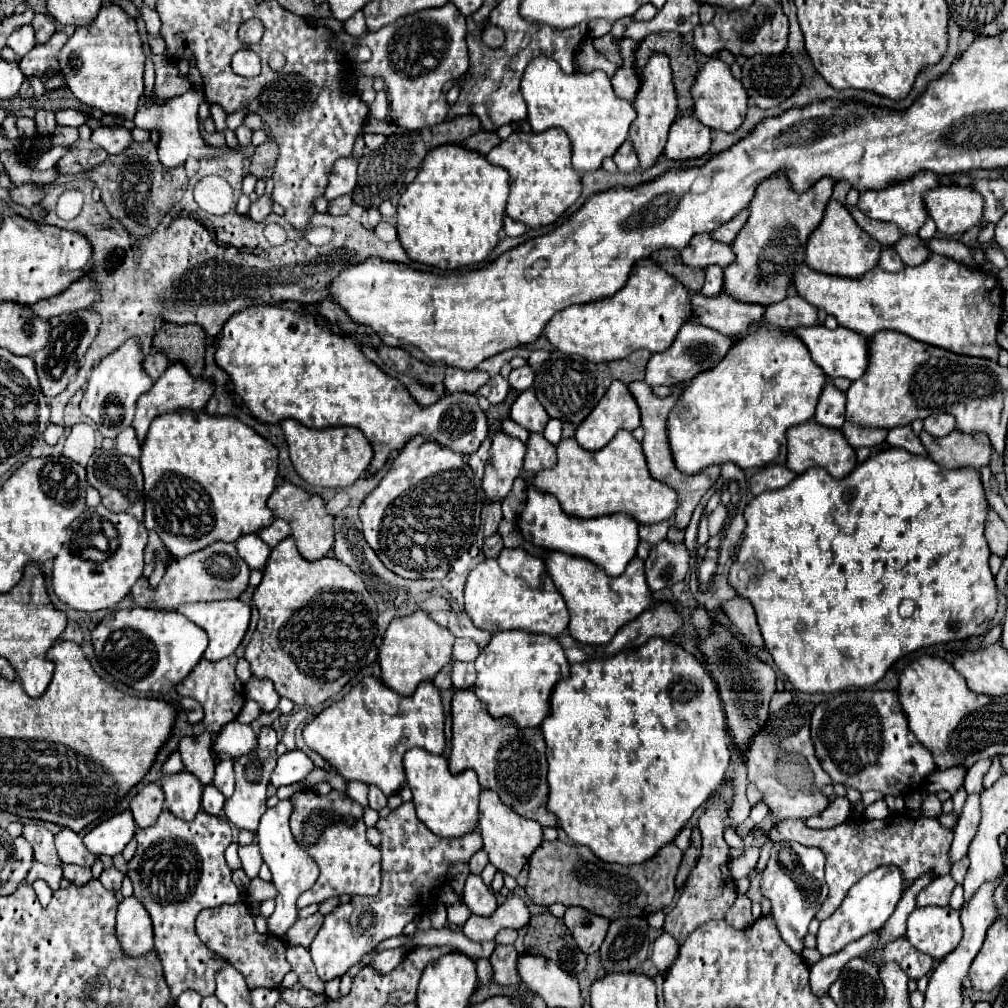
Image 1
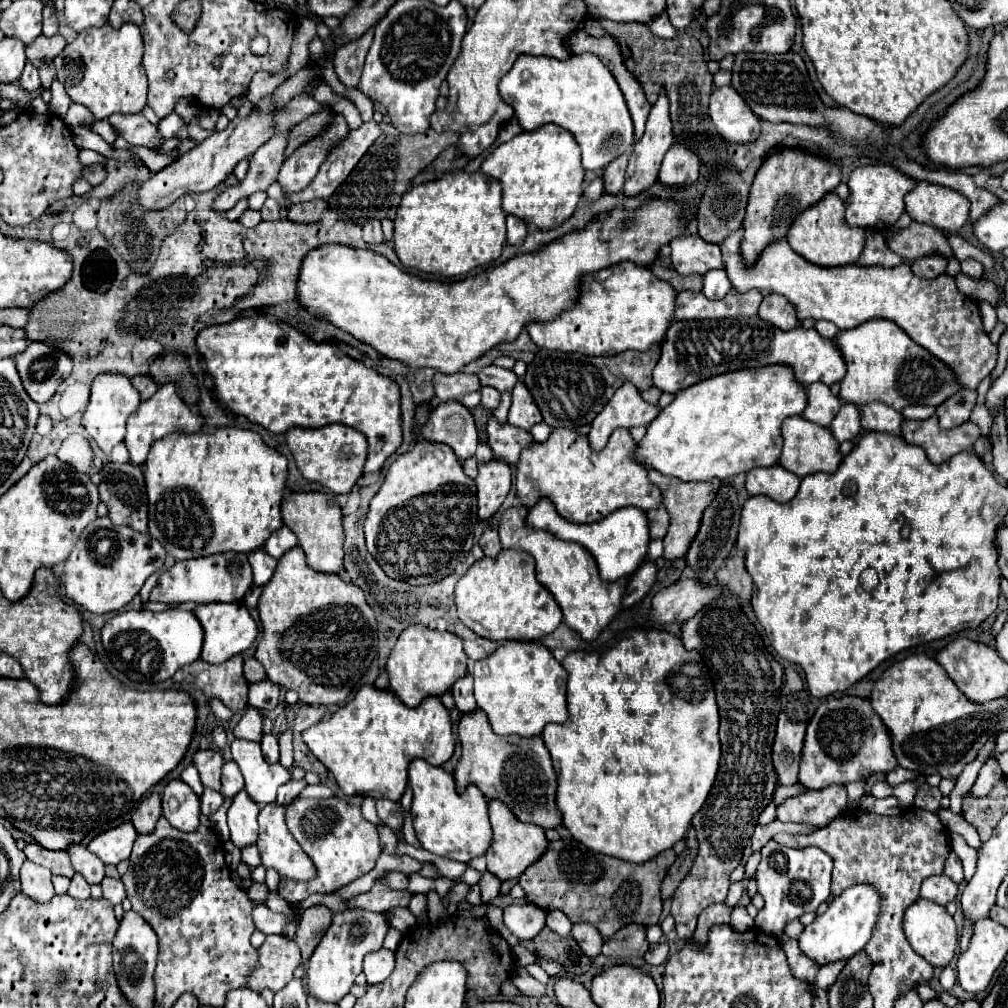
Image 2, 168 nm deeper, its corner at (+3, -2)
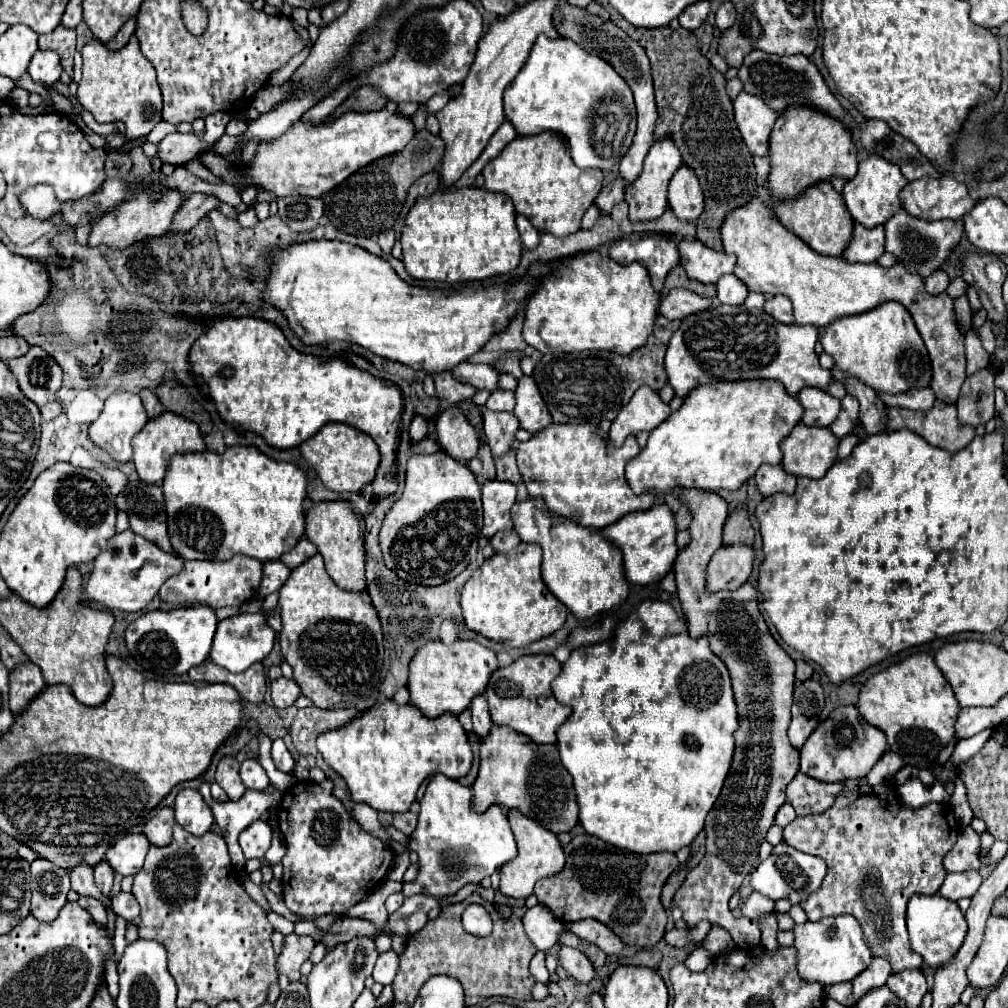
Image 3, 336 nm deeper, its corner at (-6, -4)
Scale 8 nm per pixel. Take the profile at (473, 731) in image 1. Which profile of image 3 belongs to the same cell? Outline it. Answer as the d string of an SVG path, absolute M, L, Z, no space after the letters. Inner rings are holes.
M494 726L490 736L480 742L480 770L472 786L476 812L486 812L492 804L506 810L518 808L524 816L542 824L554 834L570 832L578 824L578 804L572 776L564 770L554 744L534 744L528 736L508 726Z

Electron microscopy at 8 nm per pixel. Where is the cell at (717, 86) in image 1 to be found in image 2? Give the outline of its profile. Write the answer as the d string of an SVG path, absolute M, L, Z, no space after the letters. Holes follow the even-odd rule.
M733 86L713 88L709 98L709 118L719 136L727 142L751 142L759 136L759 118L739 98Z

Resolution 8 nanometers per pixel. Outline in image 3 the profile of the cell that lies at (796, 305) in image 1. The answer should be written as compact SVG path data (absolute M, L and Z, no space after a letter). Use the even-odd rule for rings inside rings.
M772 296L766 300L764 310L774 316L778 322L782 324L792 324L794 322L794 314L792 314L792 304L786 296Z

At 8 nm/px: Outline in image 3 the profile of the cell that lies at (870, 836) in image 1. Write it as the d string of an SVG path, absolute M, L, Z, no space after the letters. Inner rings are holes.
M844 780L844 792L836 798L836 804L828 808L828 812L818 816L796 818L792 824L784 828L784 842L792 848L820 856L828 864L828 872L820 884L820 888L808 896L802 904L810 922L816 922L826 916L850 914L856 916L864 940L872 952L872 956L882 956L892 962L892 970L900 972L904 968L922 968L922 958L910 948L908 932L906 932L906 904L914 894L936 894L940 884L944 882L946 870L942 866L942 858L952 850L958 838L958 820L950 804L926 804L920 808L912 808L902 802L894 782L882 782L878 786L870 786L864 780Z

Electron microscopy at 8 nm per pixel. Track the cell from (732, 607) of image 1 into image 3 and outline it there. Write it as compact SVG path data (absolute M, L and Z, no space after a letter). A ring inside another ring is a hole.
M746 502L730 512L728 522L724 526L724 544L734 544L734 542L754 544L754 528L750 522L750 512Z

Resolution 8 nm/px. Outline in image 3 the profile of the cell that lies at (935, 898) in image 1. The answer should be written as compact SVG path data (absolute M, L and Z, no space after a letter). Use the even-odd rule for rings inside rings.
M978 872L948 874L944 884L940 886L938 894L952 900L952 902L958 902L960 898L972 898L982 882L984 882L984 878Z

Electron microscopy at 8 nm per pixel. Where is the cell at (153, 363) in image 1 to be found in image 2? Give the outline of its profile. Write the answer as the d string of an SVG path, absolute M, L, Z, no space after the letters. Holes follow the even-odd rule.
M139 374L139 376L135 376L133 380L133 386L139 390L139 394L141 394L141 400L147 400L149 396L153 396L155 392L157 392L157 382L151 378L151 376L147 376L147 374Z

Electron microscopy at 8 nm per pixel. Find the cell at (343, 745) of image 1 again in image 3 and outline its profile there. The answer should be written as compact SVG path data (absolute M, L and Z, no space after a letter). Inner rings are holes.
M384 700L368 708L362 716L354 718L348 726L334 732L324 732L316 740L324 760L346 780L350 798L354 802L364 802L380 812L408 812L410 804L416 800L420 784L432 774L444 774L452 780L458 780L470 772L474 754L468 742L468 734L458 722L456 716L444 714L436 720L426 718L416 706L400 706L394 700Z

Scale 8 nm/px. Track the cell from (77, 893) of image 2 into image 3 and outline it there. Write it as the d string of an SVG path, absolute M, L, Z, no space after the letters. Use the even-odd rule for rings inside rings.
M80 896L80 898L78 898L78 904L80 904L82 908L86 908L86 910L88 910L88 914L92 916L92 920L94 920L96 924L106 926L106 922L108 922L108 912L106 912L106 908L102 906L102 902L100 902L100 900Z

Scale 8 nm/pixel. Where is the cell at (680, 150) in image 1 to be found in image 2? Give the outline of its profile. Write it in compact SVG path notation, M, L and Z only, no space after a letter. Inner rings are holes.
M675 142L671 150L665 154L661 162L659 182L667 186L689 186L699 176L699 158L687 150L687 146L679 146Z

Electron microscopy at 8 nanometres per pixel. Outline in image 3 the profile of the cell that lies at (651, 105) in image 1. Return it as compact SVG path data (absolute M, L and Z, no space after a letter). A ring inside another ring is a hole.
M658 140L656 144L652 144L652 148L644 160L644 170L642 170L640 178L626 188L626 202L630 206L628 218L632 222L656 220L668 210L668 184L680 166L682 166L680 152L676 152L676 146L672 144L672 140Z

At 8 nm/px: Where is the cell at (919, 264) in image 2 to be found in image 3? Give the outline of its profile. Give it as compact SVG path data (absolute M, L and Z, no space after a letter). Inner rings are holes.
M938 270L938 272L934 272L932 276L926 278L926 292L928 294L940 294L948 288L948 284L950 284L948 274L944 270Z

